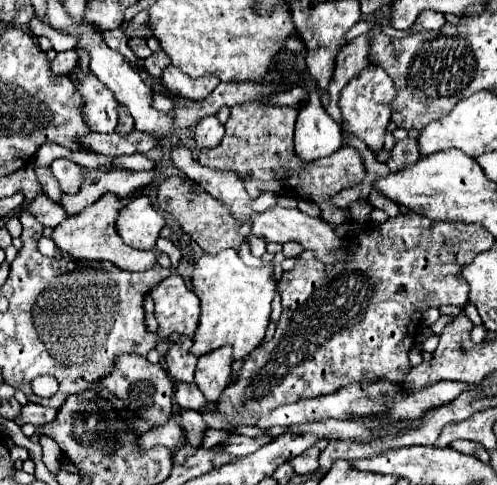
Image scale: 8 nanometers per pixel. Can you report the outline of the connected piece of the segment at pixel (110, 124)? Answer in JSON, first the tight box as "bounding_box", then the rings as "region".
{"bounding_box":[71,69,119,133],"region":[[[75,69],[71,73],[77,91],[83,95],[83,115],[95,133],[113,133],[119,119],[119,105],[113,93],[91,73]]]}

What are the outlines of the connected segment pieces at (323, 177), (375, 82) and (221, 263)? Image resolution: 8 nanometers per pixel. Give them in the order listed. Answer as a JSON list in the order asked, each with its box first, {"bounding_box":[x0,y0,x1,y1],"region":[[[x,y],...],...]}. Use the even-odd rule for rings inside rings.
[{"bounding_box":[199,103,367,225],"region":[[[241,103],[231,107],[231,117],[225,123],[225,137],[215,149],[203,149],[199,153],[201,165],[235,171],[249,191],[251,197],[257,197],[261,191],[273,191],[285,197],[299,197],[305,201],[313,201],[321,207],[321,217],[329,225],[339,225],[349,219],[347,209],[333,207],[329,199],[345,187],[357,185],[365,179],[367,169],[361,159],[361,153],[355,147],[341,147],[333,155],[317,159],[317,161],[301,161],[293,149],[294,129],[297,119],[295,107],[279,107],[279,105],[261,105]]]},{"bounding_box":[339,65,395,153],"region":[[[367,65],[357,77],[353,77],[339,95],[339,109],[345,117],[347,131],[357,133],[375,153],[383,147],[383,139],[387,133],[387,125],[391,121],[391,103],[395,99],[393,79],[381,69],[381,65]]]},{"bounding_box":[191,249,277,359],"region":[[[225,249],[217,255],[205,253],[199,257],[191,281],[195,295],[201,299],[201,319],[191,351],[201,357],[225,343],[231,343],[233,359],[247,357],[261,343],[269,325],[271,301],[277,287],[273,267],[247,267],[235,249]]]}]

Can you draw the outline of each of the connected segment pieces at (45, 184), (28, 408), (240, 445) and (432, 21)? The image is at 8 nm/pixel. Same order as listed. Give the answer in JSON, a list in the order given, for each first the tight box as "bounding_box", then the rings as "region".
[{"bounding_box":[35,167,63,203],"region":[[[37,167],[35,173],[37,173],[37,179],[39,179],[41,187],[43,187],[43,193],[59,203],[63,193],[61,193],[61,187],[57,185],[57,179],[53,177],[53,173],[49,173],[49,169],[45,169],[45,167]]]},{"bounding_box":[15,403,55,427],"region":[[[27,403],[21,411],[21,417],[15,419],[17,425],[23,425],[23,423],[33,423],[37,427],[49,423],[55,419],[55,409],[51,407],[43,407],[43,405],[37,405],[37,403]]]},{"bounding_box":[225,433,273,457],"region":[[[233,433],[233,435],[229,435],[229,439],[225,439],[225,451],[235,457],[245,457],[245,455],[261,449],[261,445],[267,445],[267,441],[273,441],[273,437],[271,435],[245,437],[245,435]]]},{"bounding_box":[409,11,445,33],"region":[[[425,11],[417,17],[415,25],[409,29],[409,33],[419,33],[419,31],[435,31],[445,25],[445,17],[435,11]]]}]

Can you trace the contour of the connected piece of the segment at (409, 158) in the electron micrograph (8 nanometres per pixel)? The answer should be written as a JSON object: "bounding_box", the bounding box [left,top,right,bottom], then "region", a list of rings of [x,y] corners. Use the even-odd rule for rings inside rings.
{"bounding_box":[387,139,421,171],"region":[[[403,139],[403,141],[397,141],[393,151],[391,151],[391,157],[387,161],[387,167],[391,171],[399,171],[405,163],[415,163],[417,159],[421,157],[419,153],[419,145],[415,139]]]}

